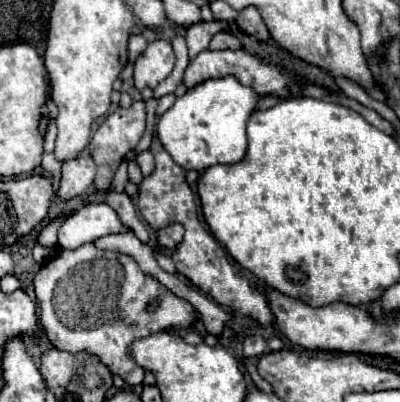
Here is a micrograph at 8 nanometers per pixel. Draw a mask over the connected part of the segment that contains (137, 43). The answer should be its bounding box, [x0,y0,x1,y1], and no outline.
[128,34,147,63]

